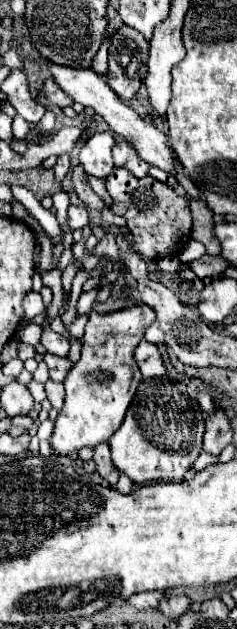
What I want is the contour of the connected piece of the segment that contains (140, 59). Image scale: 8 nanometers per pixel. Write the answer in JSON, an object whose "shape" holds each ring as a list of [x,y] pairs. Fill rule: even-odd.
{"shape":[[[120,26],[110,46],[108,84],[124,102],[130,102],[144,84],[144,76],[148,72],[146,62],[148,42],[144,36],[130,26]]]}

